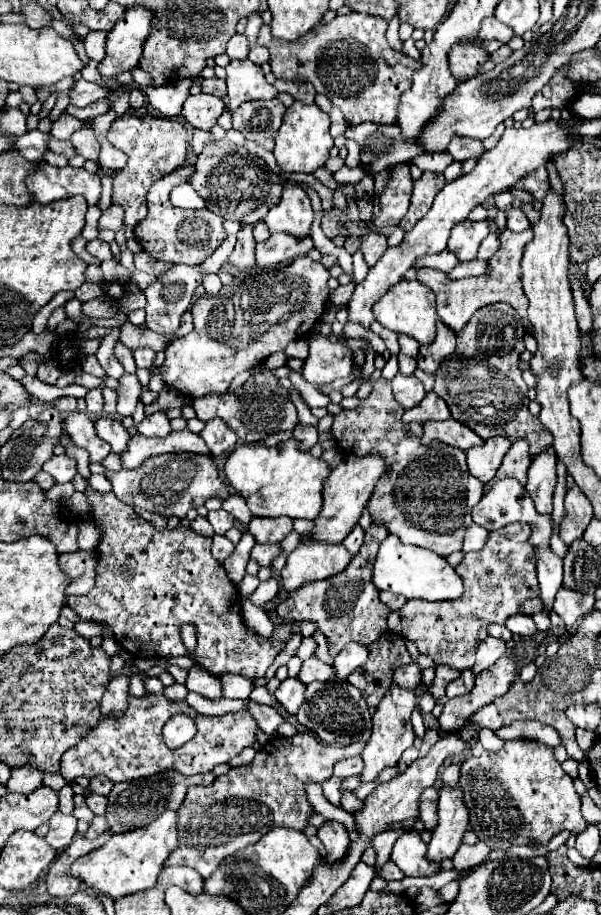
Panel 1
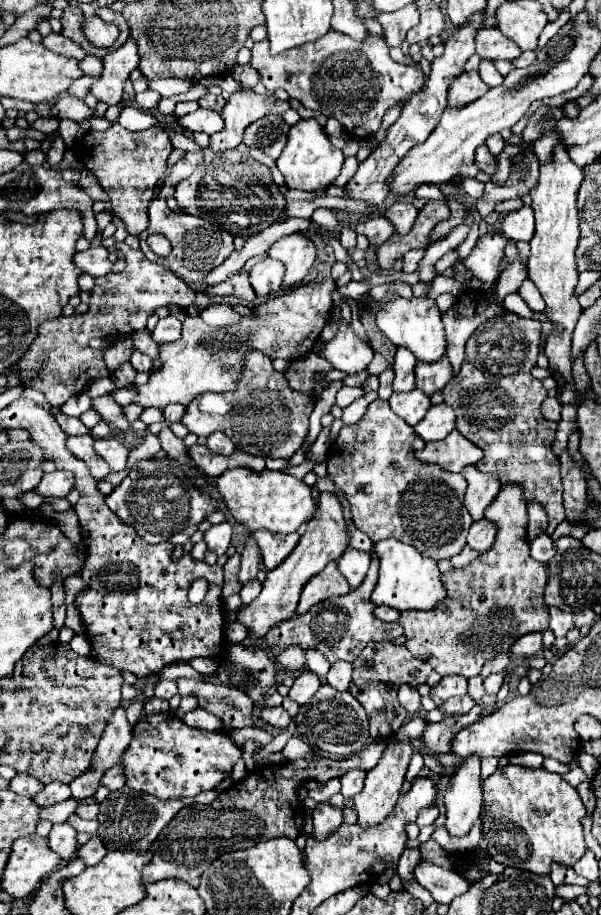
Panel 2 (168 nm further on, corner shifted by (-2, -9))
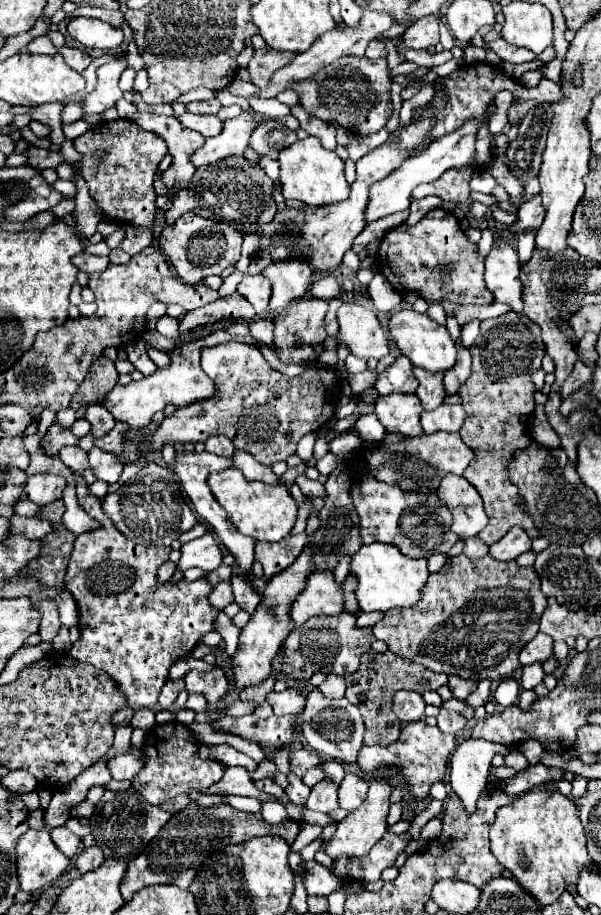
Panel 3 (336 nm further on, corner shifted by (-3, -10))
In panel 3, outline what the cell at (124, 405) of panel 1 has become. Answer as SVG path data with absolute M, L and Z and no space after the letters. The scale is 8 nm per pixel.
M89 406L85 412L85 420L89 420L91 424L91 434L95 438L105 436L113 426L115 426L115 418L113 414L109 414L109 410L105 406Z

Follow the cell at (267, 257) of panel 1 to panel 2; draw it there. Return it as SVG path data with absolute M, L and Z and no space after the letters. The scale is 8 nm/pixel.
M270 257L258 261L250 271L250 285L258 297L276 295L284 277L284 265Z

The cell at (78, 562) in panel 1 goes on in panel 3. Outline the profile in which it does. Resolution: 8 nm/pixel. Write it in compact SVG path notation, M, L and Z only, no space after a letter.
M39 600L35 602L37 608L43 612L43 618L41 618L41 626L39 626L39 634L45 642L51 642L59 628L61 628L61 622L59 622L59 610L57 610L57 602L55 600Z

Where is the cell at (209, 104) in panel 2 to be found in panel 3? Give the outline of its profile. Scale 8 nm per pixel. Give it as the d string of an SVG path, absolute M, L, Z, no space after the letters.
M217 98L207 100L207 102L189 102L187 104L187 112L193 114L217 114L221 108L221 102Z

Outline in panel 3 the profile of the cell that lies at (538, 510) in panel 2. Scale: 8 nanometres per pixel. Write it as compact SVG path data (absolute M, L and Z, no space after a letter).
M513 526L509 534L501 538L501 542L495 542L493 546L489 546L489 554L497 560L515 560L517 556L529 550L531 550L531 538L521 526Z

